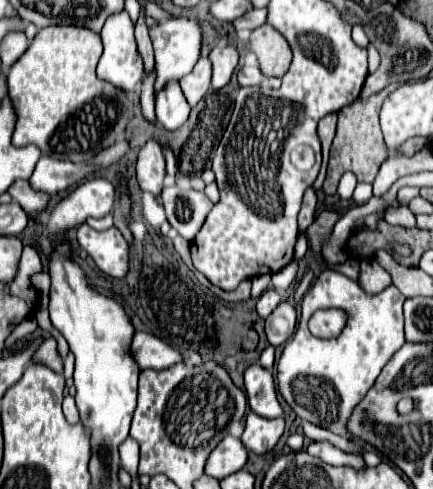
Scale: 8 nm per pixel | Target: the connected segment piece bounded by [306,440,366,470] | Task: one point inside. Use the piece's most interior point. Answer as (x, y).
(328, 452)

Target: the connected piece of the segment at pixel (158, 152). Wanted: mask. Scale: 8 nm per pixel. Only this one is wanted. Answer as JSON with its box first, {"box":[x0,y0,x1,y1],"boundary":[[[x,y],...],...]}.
{"box":[136,140,164,196],"boundary":[[[148,140],[146,146],[138,154],[136,162],[136,178],[144,192],[152,192],[158,196],[162,192],[164,180],[164,150],[156,140]]]}

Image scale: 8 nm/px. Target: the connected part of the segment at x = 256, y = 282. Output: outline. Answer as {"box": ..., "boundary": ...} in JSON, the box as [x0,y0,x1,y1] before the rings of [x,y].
{"box":[251,274,271,298],"boundary":[[[263,274],[255,276],[251,279],[252,288],[251,288],[251,298],[259,298],[261,294],[268,289],[269,285],[271,287],[271,275]]]}

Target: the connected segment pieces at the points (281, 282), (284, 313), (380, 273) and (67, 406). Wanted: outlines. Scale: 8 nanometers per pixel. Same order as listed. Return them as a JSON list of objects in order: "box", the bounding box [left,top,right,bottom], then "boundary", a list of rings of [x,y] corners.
[{"box":[272,264,296,294],"boundary":[[[288,264],[284,270],[280,270],[276,276],[272,276],[272,288],[278,292],[278,294],[284,294],[286,288],[290,286],[290,282],[296,278],[296,266],[294,264]]]},{"box":[266,300,296,346],"boundary":[[[282,300],[278,308],[266,318],[266,338],[272,346],[284,344],[296,328],[296,310],[288,300]]]},{"box":[360,260,390,292],"boundary":[[[368,260],[360,264],[360,286],[366,292],[382,292],[386,286],[390,286],[390,274],[376,262],[376,260]]]},{"box":[62,394,80,424],"boundary":[[[69,394],[65,396],[63,399],[62,410],[65,415],[66,420],[70,424],[76,424],[80,421],[80,415],[76,407],[75,399]]]}]

